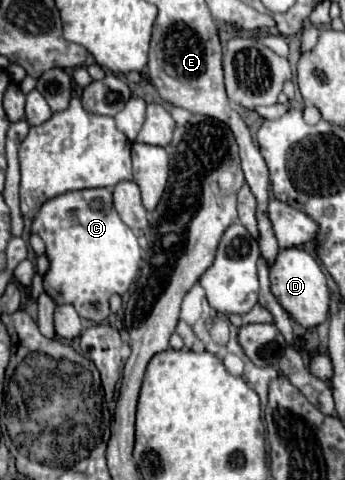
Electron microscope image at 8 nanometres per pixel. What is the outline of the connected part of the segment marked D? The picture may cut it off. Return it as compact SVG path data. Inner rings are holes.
M301 248L281 250L281 254L277 256L277 262L273 264L273 270L269 270L269 280L271 280L271 292L275 294L275 298L303 328L319 326L329 318L327 280L317 260L309 252Z

